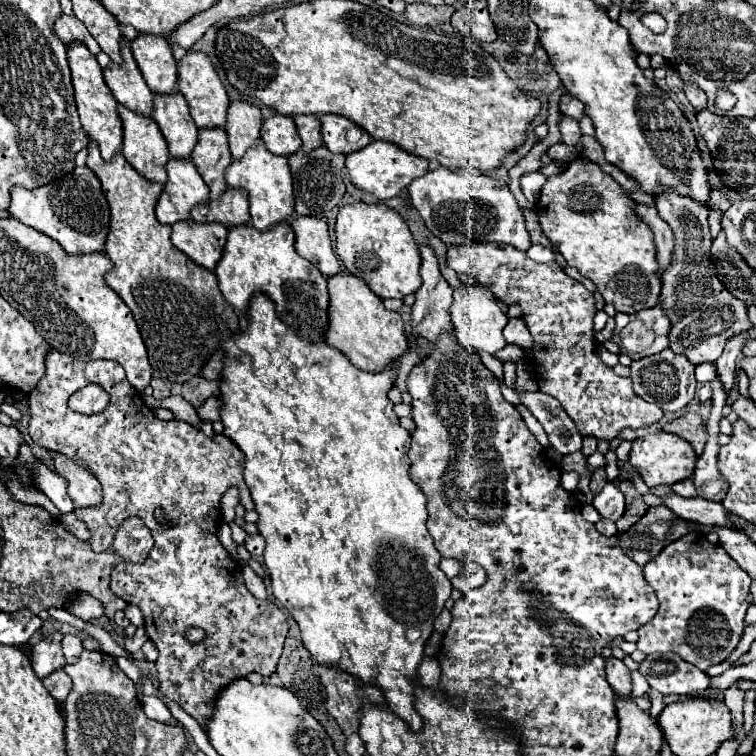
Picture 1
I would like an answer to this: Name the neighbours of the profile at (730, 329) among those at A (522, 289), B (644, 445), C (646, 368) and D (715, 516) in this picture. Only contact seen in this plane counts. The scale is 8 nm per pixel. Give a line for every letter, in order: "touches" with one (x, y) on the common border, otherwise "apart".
A: apart
B: apart
C: touches (682, 356)
D: apart

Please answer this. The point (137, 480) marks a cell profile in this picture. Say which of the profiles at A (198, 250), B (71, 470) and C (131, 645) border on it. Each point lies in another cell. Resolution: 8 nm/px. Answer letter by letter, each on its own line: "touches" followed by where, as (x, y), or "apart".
A: apart
B: touches (91, 473)
C: touches (146, 633)

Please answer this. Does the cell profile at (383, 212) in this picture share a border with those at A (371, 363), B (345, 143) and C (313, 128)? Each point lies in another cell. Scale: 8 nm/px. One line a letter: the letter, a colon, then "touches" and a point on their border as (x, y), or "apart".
A: touches (366, 284)
B: apart
C: apart

